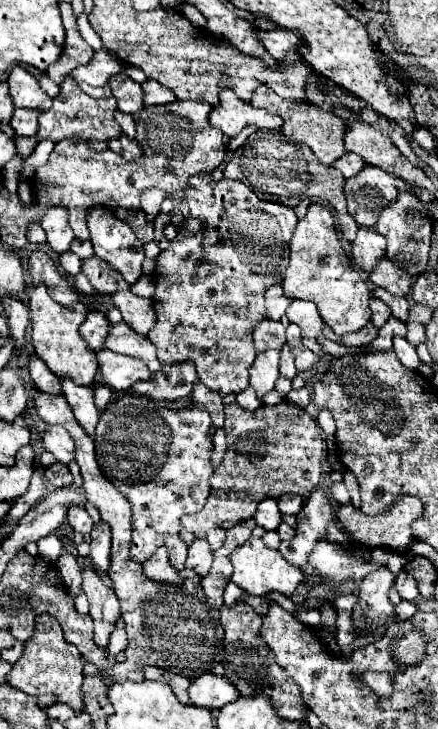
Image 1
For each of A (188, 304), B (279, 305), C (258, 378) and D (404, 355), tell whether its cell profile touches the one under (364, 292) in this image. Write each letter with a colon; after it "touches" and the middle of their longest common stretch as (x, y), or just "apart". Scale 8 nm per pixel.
A: touches (289, 252)
B: touches (284, 292)
C: apart
D: apart

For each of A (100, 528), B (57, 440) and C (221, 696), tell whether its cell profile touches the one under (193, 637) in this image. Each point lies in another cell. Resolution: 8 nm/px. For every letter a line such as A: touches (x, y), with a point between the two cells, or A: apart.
A: touches (110, 543)
B: touches (68, 433)
C: touches (202, 674)

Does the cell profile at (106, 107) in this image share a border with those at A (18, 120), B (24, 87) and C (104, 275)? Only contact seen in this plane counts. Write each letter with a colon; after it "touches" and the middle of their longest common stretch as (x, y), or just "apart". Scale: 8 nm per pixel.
A: touches (37, 129)
B: touches (49, 107)
C: apart

